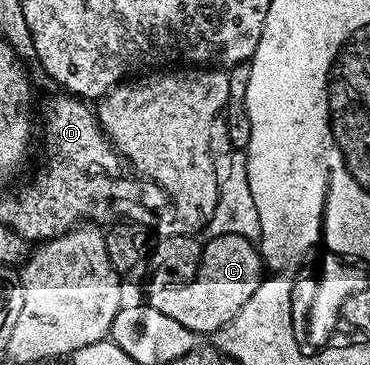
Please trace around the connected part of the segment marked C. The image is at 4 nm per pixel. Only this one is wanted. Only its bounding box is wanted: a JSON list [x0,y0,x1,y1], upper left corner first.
[147,236,266,336]

